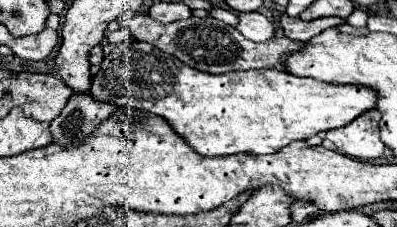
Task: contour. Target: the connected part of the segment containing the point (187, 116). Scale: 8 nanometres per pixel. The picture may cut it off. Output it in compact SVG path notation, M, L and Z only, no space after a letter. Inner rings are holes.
M124 42L104 56L98 74L92 78L90 96L100 102L152 112L164 118L174 132L200 156L230 156L230 154L274 154L296 140L306 140L322 130L340 128L352 122L362 112L376 106L376 94L362 86L334 86L314 78L298 78L282 70L246 70L220 76L194 70L174 56L168 56L144 42Z

